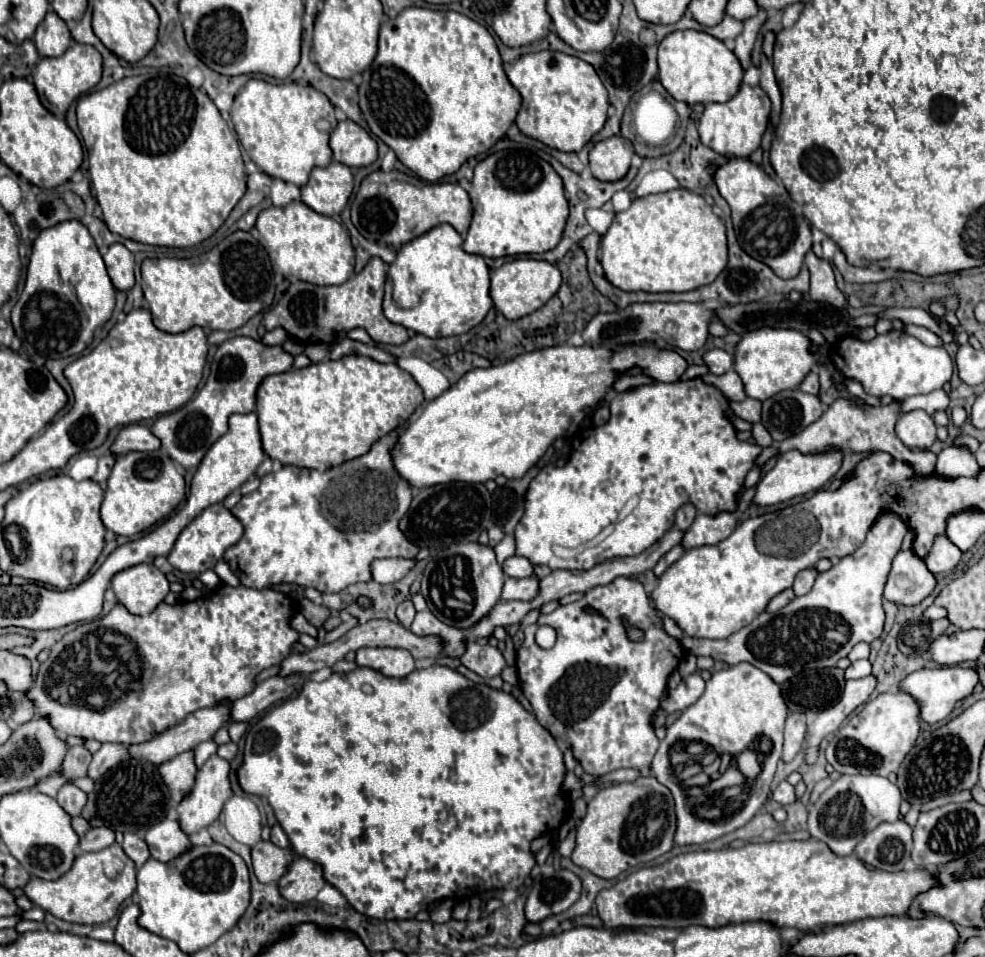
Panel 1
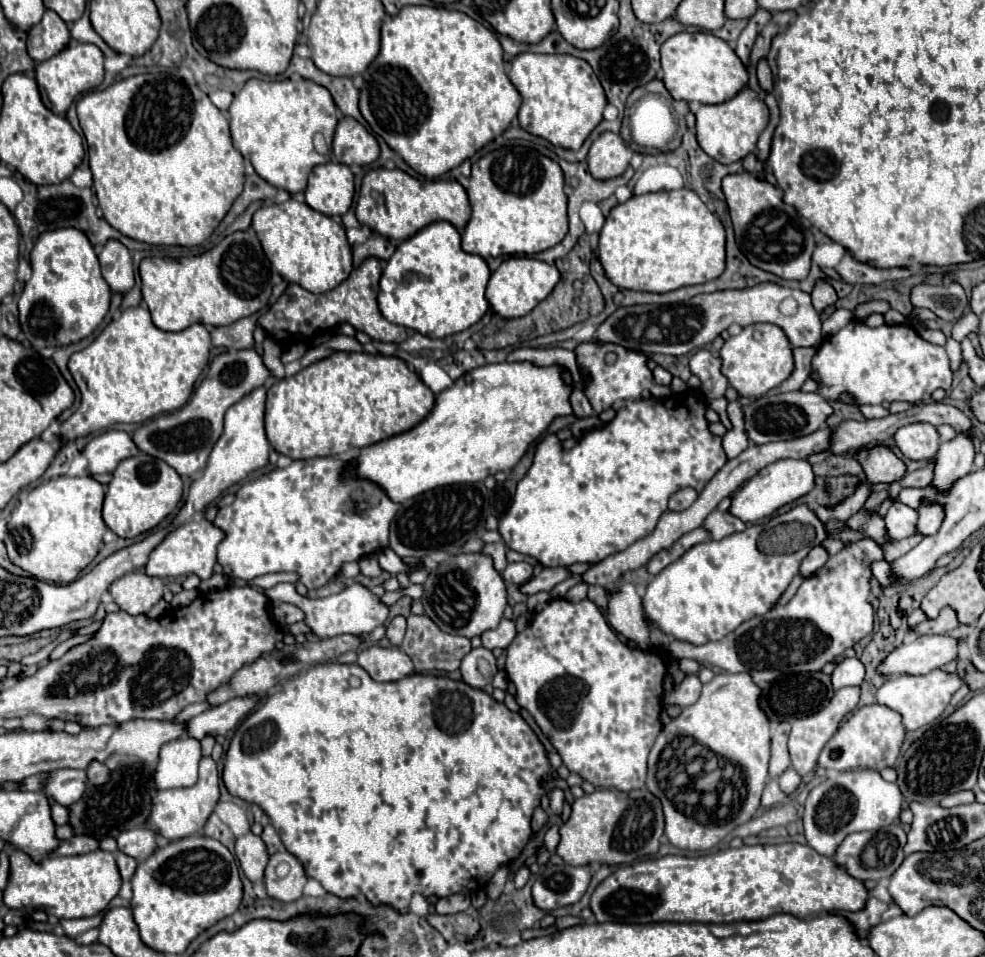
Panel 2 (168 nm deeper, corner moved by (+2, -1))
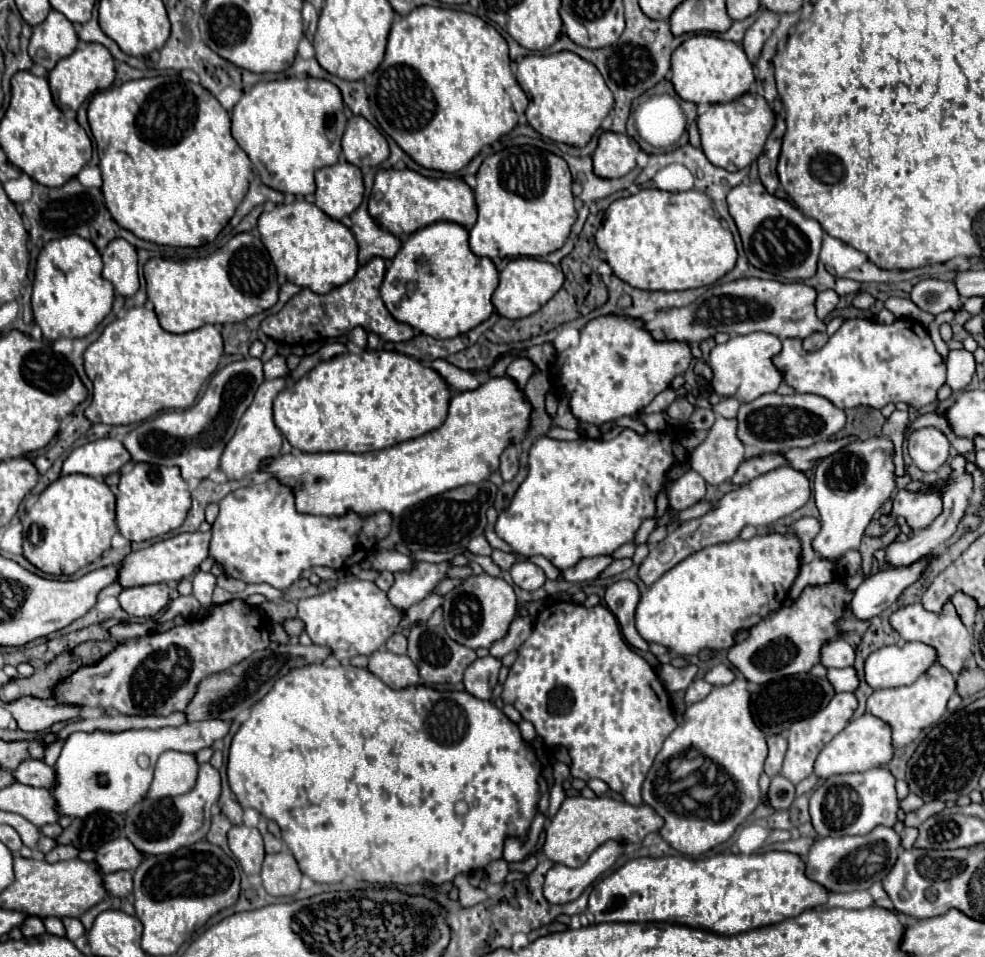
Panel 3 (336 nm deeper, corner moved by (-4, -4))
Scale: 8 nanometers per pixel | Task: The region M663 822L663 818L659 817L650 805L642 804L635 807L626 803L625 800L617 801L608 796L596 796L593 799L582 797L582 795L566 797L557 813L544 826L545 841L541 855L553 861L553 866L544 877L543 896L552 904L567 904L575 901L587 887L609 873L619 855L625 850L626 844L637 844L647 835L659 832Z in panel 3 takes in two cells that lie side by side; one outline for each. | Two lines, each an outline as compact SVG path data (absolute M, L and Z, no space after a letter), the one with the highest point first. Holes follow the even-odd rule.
M582 795L566 797L557 813L544 826L545 841L541 855L553 861L553 864L576 868L587 862L591 853L606 841L637 844L647 835L659 832L663 822L663 818L659 817L650 805L642 804L635 807L625 800L617 801L608 796L596 796L593 799Z
M609 840L599 845L579 867L553 864L544 877L543 896L552 904L575 901L587 887L609 873L625 847L626 842Z

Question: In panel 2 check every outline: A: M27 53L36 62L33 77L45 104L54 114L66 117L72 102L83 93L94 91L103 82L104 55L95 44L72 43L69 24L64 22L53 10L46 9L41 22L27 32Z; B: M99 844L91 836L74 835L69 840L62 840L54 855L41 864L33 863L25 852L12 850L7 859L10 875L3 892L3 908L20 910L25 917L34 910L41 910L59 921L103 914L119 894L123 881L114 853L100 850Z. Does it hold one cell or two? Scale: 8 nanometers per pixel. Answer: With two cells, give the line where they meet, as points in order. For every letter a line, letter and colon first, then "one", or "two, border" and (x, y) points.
A: two, border (71, 43), (54, 55), (36, 63)
B: two, border (98, 849), (79, 854), (54, 855)

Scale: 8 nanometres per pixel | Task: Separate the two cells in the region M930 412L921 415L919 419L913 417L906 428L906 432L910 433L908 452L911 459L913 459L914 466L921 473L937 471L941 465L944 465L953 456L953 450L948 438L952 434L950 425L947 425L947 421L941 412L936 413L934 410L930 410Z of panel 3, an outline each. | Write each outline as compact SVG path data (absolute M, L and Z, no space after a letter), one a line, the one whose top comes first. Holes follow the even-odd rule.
M930 410L930 412L931 413L925 413L925 415L921 415L919 419L915 419L915 417L913 417L912 421L906 428L906 432L910 433L914 430L925 427L936 427L936 429L941 429L944 435L950 436L950 434L952 434L950 425L947 425L947 421L945 417L943 417L942 413L936 413L934 410Z
M936 427L914 430L908 439L909 455L921 473L937 471L953 456L948 436Z

